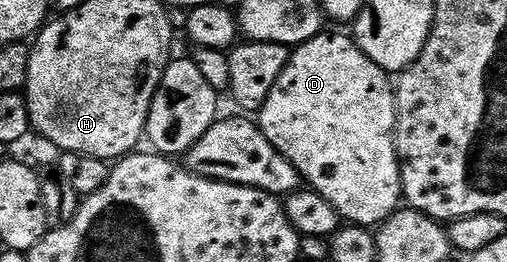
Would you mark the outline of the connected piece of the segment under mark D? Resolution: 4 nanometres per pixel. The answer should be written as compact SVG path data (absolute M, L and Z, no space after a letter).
M322 31L315 34L311 39L292 46L289 58L287 59L287 67L283 67L283 71L279 71L279 79L275 79L275 87L271 87L271 91L267 91L267 99L263 99L263 107L258 109L255 114L255 120L261 126L263 135L267 135L267 139L271 144L293 164L295 171L299 171L302 182L308 188L314 189L319 195L323 195L323 199L327 199L327 203L331 203L331 207L335 207L338 218L354 225L376 226L388 213L398 208L399 202L402 200L399 163L397 162L397 152L393 142L393 128L395 127L394 88L395 85L391 80L390 74L386 70L380 69L359 48L352 36L345 34L344 37L341 33Z

